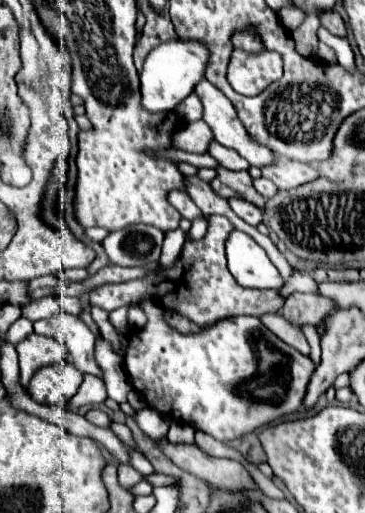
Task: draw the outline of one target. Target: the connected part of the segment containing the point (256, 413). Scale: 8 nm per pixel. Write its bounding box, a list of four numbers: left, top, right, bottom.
[124,301,316,443]

